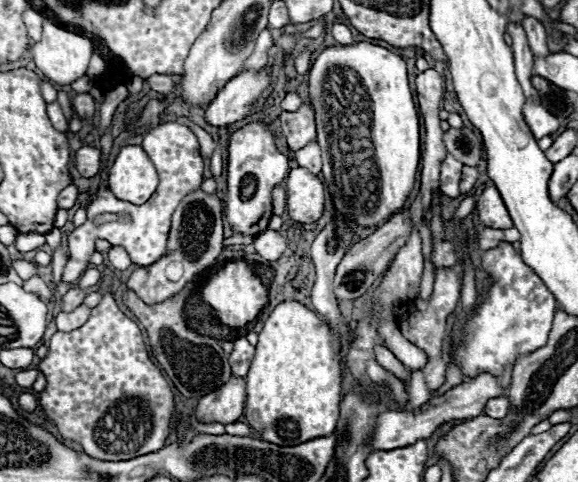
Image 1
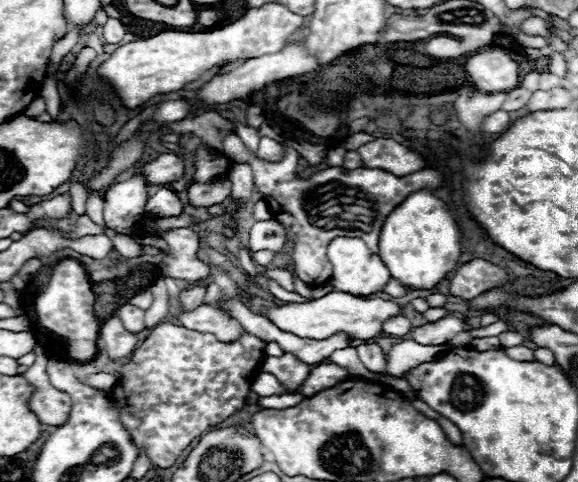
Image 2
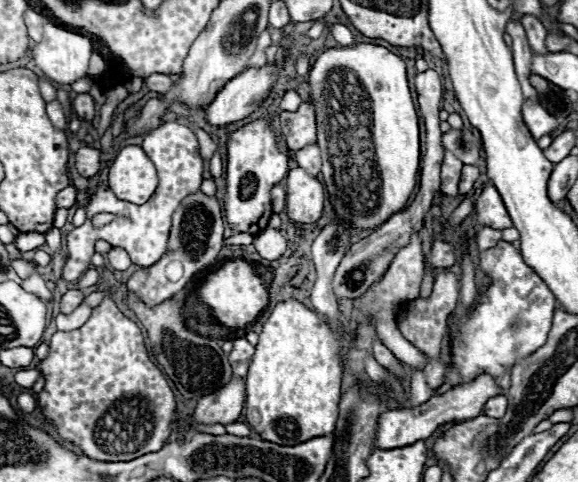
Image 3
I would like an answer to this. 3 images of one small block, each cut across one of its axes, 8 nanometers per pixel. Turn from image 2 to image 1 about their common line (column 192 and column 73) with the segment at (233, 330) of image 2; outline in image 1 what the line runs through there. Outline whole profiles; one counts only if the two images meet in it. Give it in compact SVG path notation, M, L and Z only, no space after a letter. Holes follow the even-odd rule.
M80 304L72 312L60 312L54 318L54 322L56 322L56 326L58 326L60 332L72 332L72 330L80 328L88 320L88 316L90 316L90 308L86 308L84 304Z

